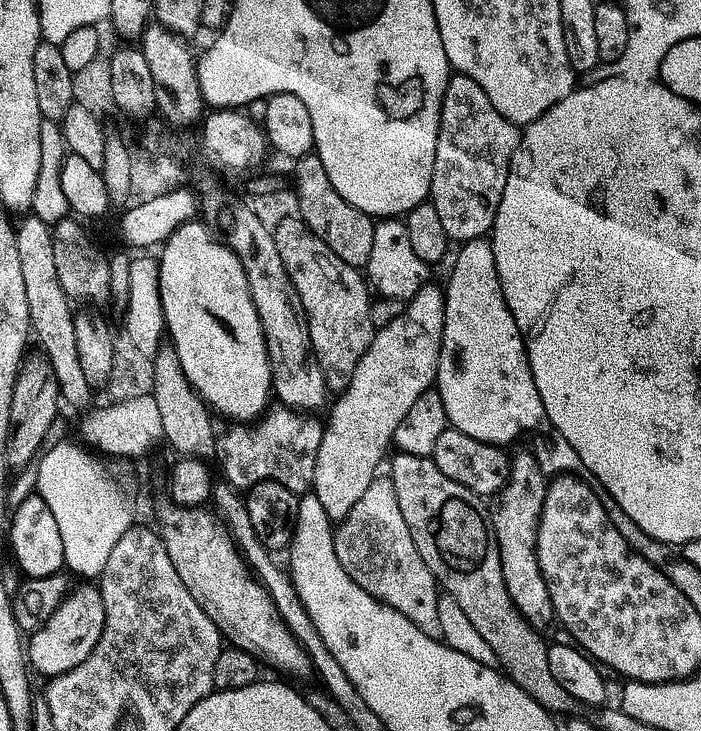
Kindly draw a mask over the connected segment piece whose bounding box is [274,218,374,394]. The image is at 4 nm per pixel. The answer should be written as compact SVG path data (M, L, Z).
M299 218L284 220L274 228L278 251L282 262L286 262L286 270L298 290L298 298L302 298L302 306L306 310L306 318L310 326L310 342L312 354L324 376L328 380L328 387L333 393L343 394L348 391L350 382L372 344L374 327L372 328L372 296L370 284L362 275L361 269L352 268L342 262L337 254L331 252L330 247L312 233Z

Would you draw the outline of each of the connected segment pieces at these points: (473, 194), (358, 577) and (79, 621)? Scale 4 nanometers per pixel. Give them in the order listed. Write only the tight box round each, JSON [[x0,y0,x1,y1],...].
[[430,74,521,246],[335,478,442,637],[26,587,106,678]]

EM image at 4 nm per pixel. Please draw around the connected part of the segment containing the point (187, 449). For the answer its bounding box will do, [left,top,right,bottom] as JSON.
[153,346,218,458]

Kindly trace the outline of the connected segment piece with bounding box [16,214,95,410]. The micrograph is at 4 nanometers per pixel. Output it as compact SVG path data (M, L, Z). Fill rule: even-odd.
M33 214L21 220L24 221L21 224L19 222L16 234L22 258L23 277L26 280L32 332L38 336L38 340L46 352L44 354L60 387L63 403L65 405L67 403L76 410L86 410L91 406L95 393L86 381L86 374L83 373L82 364L79 361L73 305L70 303L68 295L62 290L62 282L58 282L58 262L54 262L52 228Z

